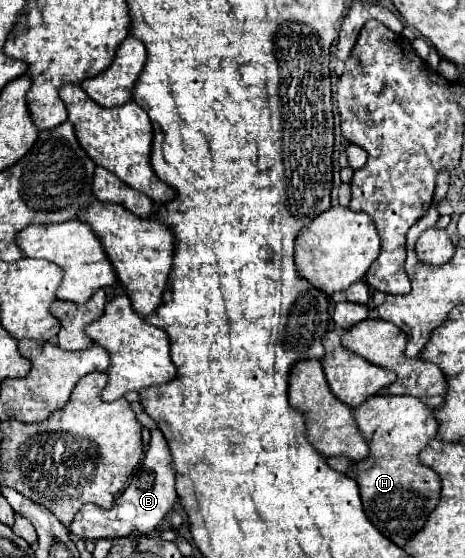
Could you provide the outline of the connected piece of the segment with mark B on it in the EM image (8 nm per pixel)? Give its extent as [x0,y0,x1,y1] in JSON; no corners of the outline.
[68,428,178,540]

